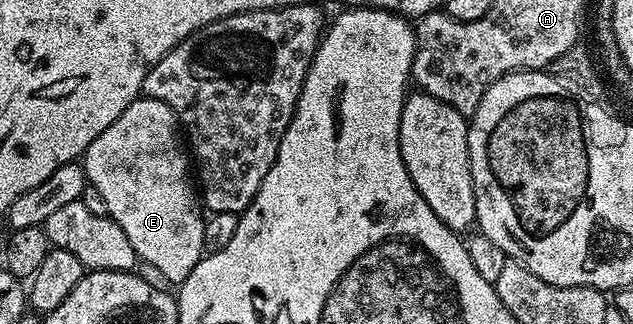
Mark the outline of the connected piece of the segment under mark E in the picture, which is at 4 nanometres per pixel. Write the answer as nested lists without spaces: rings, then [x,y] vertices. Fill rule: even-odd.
[[[139,98],[87,146],[83,157],[85,179],[107,202],[109,219],[114,220],[127,234],[127,242],[135,250],[138,261],[150,264],[165,280],[170,280],[173,286],[180,284],[195,270],[195,266],[206,255],[205,221],[203,204],[191,175],[191,156],[183,143],[183,132],[177,123],[177,115],[171,106],[162,100]]]

